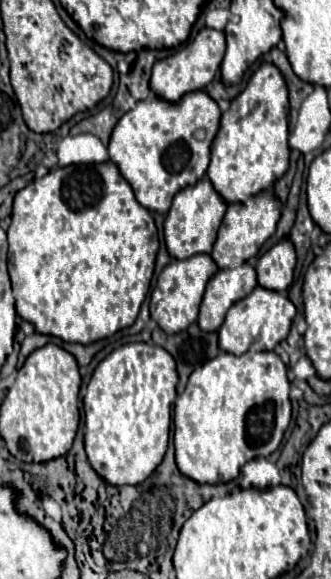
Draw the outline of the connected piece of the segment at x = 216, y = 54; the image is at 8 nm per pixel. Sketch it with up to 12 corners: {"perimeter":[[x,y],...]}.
{"perimeter":[[201,28],[155,62],[153,92],[175,102],[219,72],[225,32]]}

